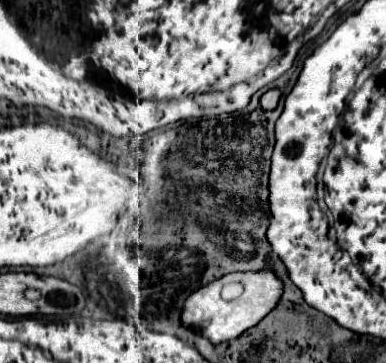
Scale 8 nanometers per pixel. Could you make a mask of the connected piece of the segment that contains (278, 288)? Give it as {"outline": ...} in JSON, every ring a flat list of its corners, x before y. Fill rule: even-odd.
{"outline":[[250,271,248,273,230,273,230,275,224,275,224,277,208,283,206,287,194,291,192,295,188,295,184,301,184,307,182,307,180,321,188,329,202,331,204,337,212,345,220,345,224,341,240,337,250,327,258,325,266,317,266,313,270,313,270,309,274,309,280,295,282,295,282,281,278,281,274,277,274,273,250,273],[228,285,238,285,242,291,236,297,224,297,222,291]]}

